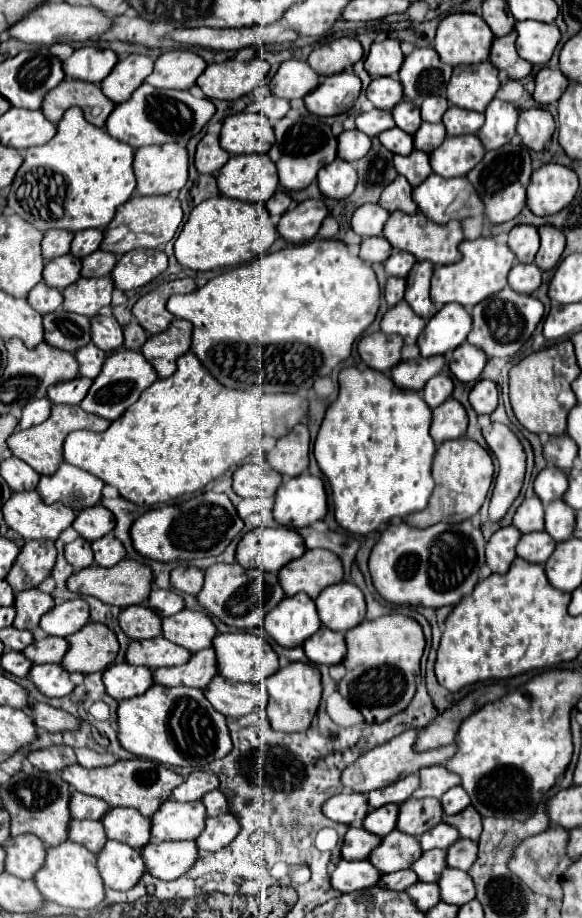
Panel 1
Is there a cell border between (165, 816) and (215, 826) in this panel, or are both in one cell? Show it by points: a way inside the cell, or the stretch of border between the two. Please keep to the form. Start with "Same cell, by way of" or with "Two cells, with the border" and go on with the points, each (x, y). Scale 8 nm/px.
Two cells, with the border (195, 840), (204, 832), (205, 822), (209, 816)

